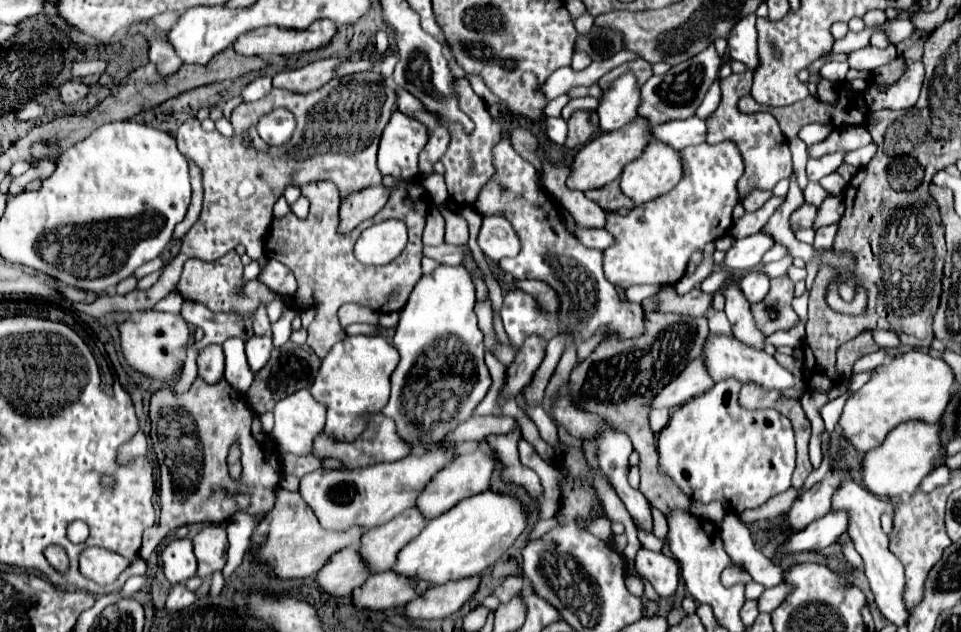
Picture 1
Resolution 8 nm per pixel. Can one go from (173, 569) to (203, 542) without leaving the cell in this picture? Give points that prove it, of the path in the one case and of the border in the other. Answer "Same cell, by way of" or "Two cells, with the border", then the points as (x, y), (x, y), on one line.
Two cells, with the border (190, 536), (190, 539), (193, 544), (193, 551), (196, 555), (196, 560), (198, 561), (196, 577)

